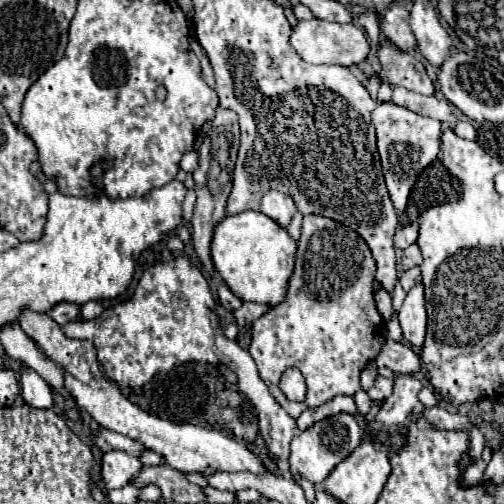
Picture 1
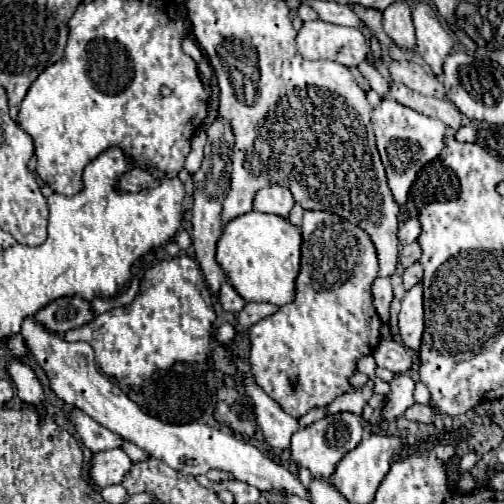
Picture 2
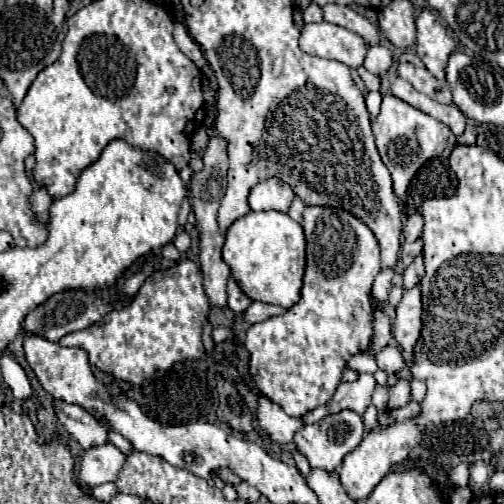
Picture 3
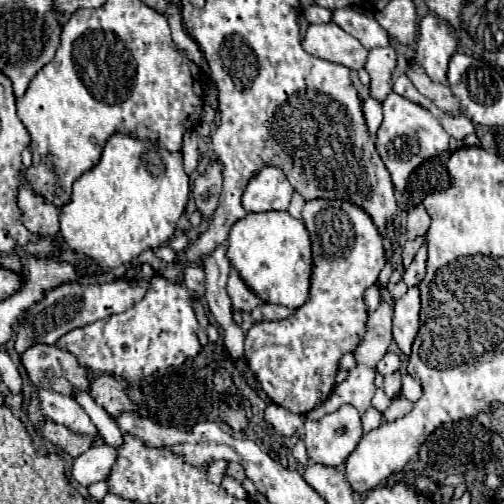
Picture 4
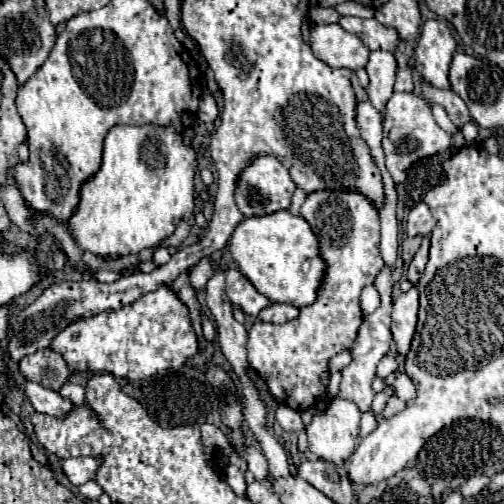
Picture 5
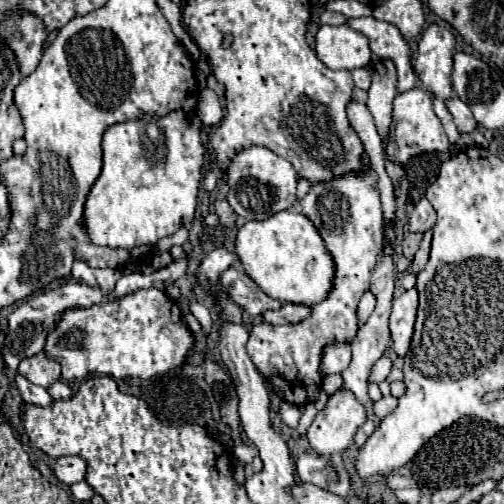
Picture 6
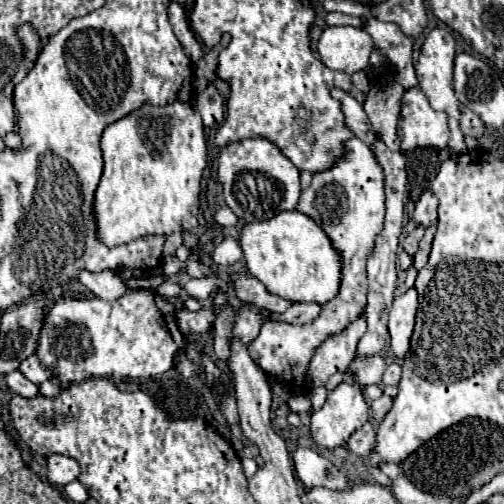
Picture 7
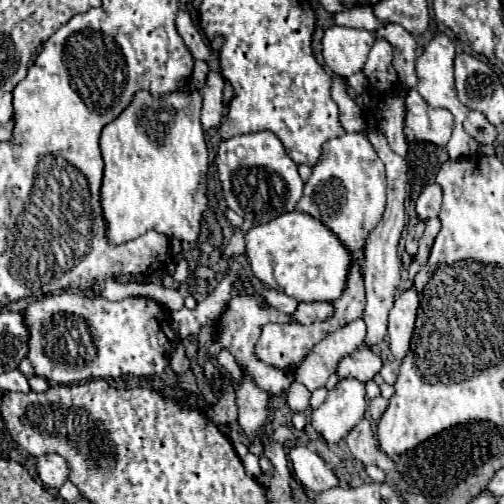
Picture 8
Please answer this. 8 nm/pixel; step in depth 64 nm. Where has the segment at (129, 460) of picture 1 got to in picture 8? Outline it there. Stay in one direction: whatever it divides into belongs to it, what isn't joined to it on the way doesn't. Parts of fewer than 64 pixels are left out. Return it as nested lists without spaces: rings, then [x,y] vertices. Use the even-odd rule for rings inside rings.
[[[44,454],[38,458],[38,476],[44,482],[44,486],[50,488],[60,488],[68,480],[68,464],[62,456],[58,454]]]

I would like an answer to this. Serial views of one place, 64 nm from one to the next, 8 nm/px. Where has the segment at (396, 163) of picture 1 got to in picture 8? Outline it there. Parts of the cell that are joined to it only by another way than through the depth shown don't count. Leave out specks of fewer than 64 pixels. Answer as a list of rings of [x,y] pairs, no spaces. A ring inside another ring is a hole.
[[[412,88],[406,96],[404,132],[408,142],[418,140],[446,146],[452,134],[452,114],[442,108],[422,108],[422,96]]]

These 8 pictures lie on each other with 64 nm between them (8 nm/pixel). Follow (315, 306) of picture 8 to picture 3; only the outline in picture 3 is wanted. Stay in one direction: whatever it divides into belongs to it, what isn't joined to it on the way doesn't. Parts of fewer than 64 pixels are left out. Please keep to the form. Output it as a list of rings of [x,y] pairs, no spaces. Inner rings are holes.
[[[252,302],[250,308],[242,314],[242,320],[246,320],[248,324],[256,324],[256,322],[264,322],[272,316],[280,316],[286,310],[282,306],[274,306],[274,304],[264,304],[264,302]]]

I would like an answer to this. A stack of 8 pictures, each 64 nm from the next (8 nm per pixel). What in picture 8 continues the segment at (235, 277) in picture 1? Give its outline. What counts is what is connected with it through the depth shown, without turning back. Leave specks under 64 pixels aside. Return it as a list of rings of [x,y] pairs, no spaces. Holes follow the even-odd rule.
[[[286,212],[246,232],[246,256],[254,276],[268,288],[280,290],[298,302],[338,300],[346,288],[352,254],[316,218],[304,212]]]

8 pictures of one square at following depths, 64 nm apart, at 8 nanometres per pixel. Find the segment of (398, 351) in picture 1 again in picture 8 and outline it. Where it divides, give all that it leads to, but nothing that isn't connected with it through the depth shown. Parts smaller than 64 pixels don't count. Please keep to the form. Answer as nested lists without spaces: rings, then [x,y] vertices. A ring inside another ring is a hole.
[[[358,348],[354,354],[346,356],[340,364],[336,374],[340,378],[356,378],[360,382],[370,382],[380,372],[382,360],[370,348]]]

